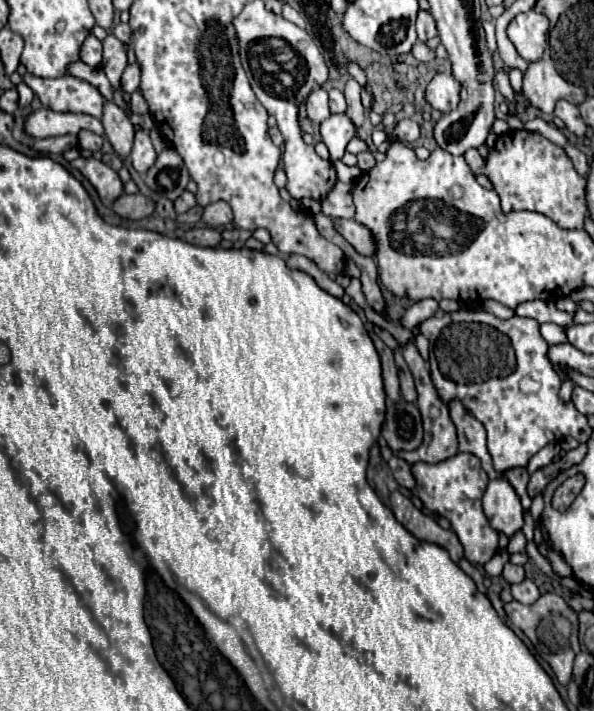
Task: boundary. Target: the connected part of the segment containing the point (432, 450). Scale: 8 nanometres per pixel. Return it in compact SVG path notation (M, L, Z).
M408 342L402 350L404 354L404 360L406 364L410 366L410 372L414 376L414 382L416 382L416 390L418 390L418 408L420 408L420 414L422 414L422 422L424 422L424 442L420 448L408 452L408 454L402 454L402 458L408 462L408 464L414 464L414 462L442 462L450 456L454 456L458 452L458 440L456 440L456 428L450 420L450 414L448 414L448 406L438 398L436 390L434 390L434 384L430 380L430 372L428 372L428 364L424 362L424 358L420 356L416 344Z

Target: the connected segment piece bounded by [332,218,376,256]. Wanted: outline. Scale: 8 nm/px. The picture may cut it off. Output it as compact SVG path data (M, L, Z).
M332 218L332 224L356 248L356 252L360 252L364 256L374 254L376 242L374 242L370 230L366 230L362 224L358 224L356 220L344 220L344 218Z

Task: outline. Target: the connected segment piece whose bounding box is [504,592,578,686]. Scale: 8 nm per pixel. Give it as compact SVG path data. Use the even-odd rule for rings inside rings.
M548 592L548 594L542 594L534 604L526 606L526 604L520 604L516 600L512 600L510 604L504 604L504 610L510 618L510 622L520 628L528 640L534 644L536 652L552 666L552 672L556 674L558 682L560 684L568 684L570 678L572 678L572 664L574 664L574 650L570 648L570 634L572 630L576 628L576 612L568 606L568 602L554 594L554 592Z

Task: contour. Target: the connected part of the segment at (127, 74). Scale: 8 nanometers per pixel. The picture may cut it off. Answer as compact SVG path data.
M132 64L124 70L122 80L120 80L120 88L122 88L122 92L132 94L132 92L138 90L138 86L140 86L140 66Z

